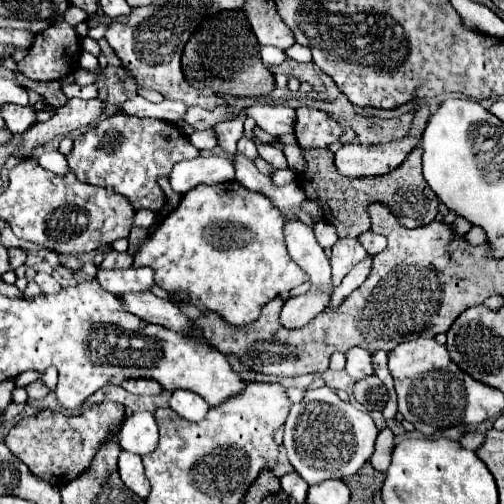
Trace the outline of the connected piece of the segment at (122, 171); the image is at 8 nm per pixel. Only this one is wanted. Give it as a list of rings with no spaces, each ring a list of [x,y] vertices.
[[[116,113],[100,121],[86,135],[78,135],[66,159],[78,181],[96,187],[112,187],[128,197],[134,209],[160,211],[164,205],[164,191],[158,185],[158,177],[168,177],[176,161],[192,159],[198,155],[200,151],[172,123]]]

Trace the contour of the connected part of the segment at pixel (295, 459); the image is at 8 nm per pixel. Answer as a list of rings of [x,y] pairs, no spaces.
[[[328,387],[306,391],[302,403],[292,405],[284,423],[284,447],[288,459],[308,485],[332,477],[344,479],[354,475],[374,453],[376,435],[378,429],[372,417],[356,409],[352,403],[342,401]]]

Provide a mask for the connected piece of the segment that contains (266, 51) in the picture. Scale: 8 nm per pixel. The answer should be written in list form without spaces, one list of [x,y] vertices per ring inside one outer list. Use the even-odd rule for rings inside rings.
[[[262,47],[262,61],[268,65],[268,67],[272,67],[272,65],[280,65],[282,61],[286,61],[286,53],[284,51],[280,51],[278,47]]]

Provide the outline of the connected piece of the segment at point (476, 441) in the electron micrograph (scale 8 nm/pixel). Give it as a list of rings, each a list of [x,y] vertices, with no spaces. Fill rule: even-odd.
[[[472,431],[472,433],[466,433],[462,439],[460,439],[460,445],[470,449],[470,451],[476,451],[482,443],[484,443],[484,437],[486,433],[480,433],[480,431]]]

